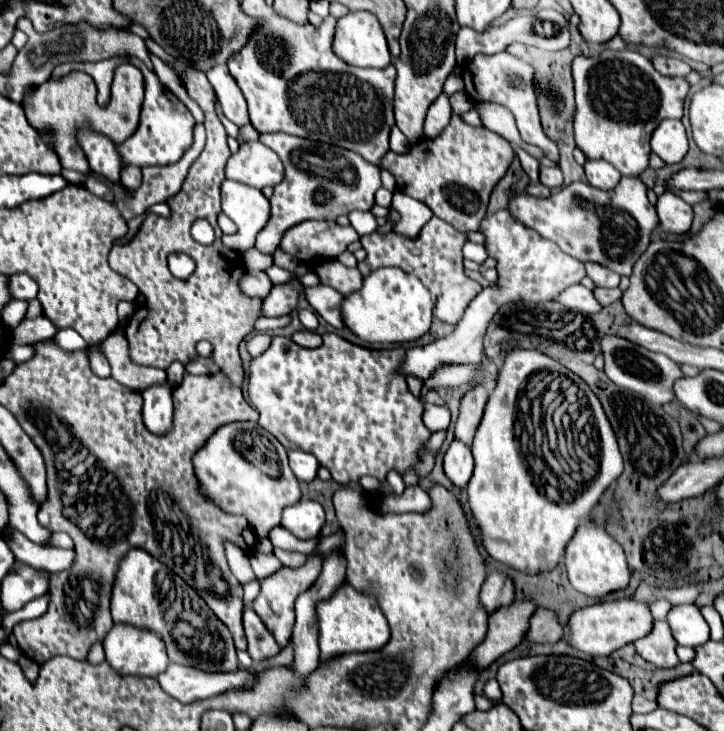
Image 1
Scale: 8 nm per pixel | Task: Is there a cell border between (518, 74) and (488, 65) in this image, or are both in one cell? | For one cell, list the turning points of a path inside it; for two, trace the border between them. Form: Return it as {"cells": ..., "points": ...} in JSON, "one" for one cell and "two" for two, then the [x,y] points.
{"cells":"one","points":[[504,61]]}

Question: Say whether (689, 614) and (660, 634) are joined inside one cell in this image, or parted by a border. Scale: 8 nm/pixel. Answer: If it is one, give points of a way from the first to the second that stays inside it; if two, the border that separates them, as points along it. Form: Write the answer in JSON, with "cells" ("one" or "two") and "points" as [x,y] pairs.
{"cells":"two","points":[[666,619],[666,621],[669,623],[673,638],[677,641],[678,645]]}

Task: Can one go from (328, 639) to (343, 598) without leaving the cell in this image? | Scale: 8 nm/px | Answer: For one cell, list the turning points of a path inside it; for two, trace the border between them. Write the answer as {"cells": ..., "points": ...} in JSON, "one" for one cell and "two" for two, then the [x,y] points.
{"cells":"one","points":[[328,627]]}

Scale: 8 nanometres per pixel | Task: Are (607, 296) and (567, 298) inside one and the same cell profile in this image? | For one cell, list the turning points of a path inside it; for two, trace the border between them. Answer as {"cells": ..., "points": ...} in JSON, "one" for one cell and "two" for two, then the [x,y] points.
{"cells":"two","points":[[593,290],[593,292],[596,294],[597,300],[600,300],[602,307]]}

